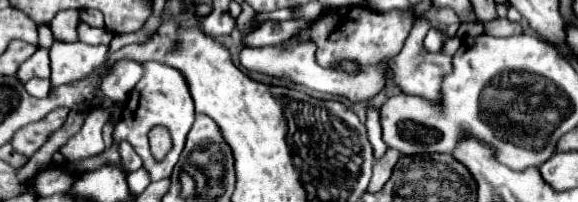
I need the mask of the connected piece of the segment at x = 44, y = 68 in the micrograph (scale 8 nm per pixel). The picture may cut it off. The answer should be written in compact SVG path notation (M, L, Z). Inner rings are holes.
M38 49L30 59L24 61L24 65L18 69L18 79L26 83L30 77L50 77L50 57L48 49Z

